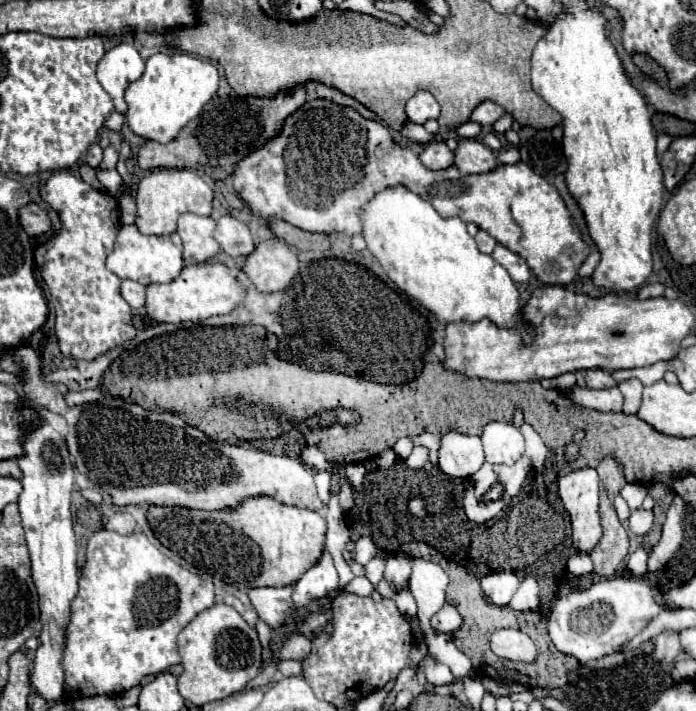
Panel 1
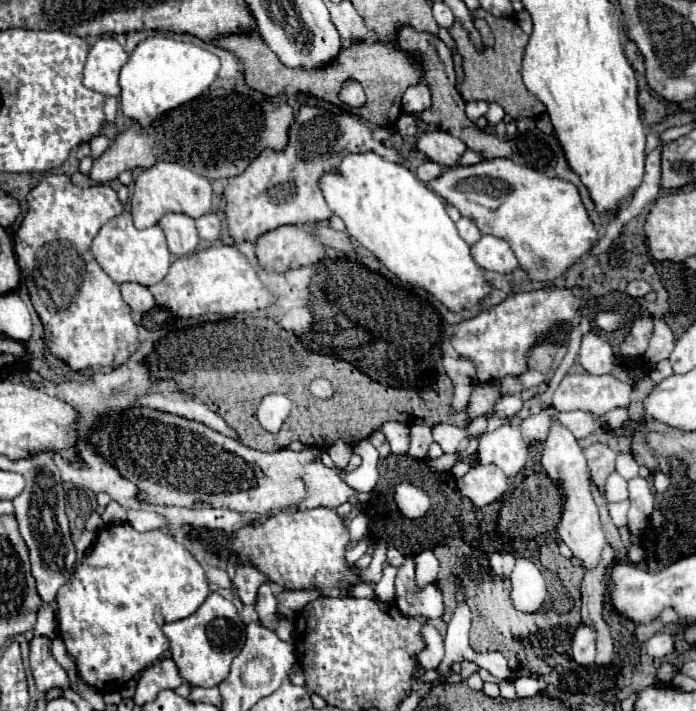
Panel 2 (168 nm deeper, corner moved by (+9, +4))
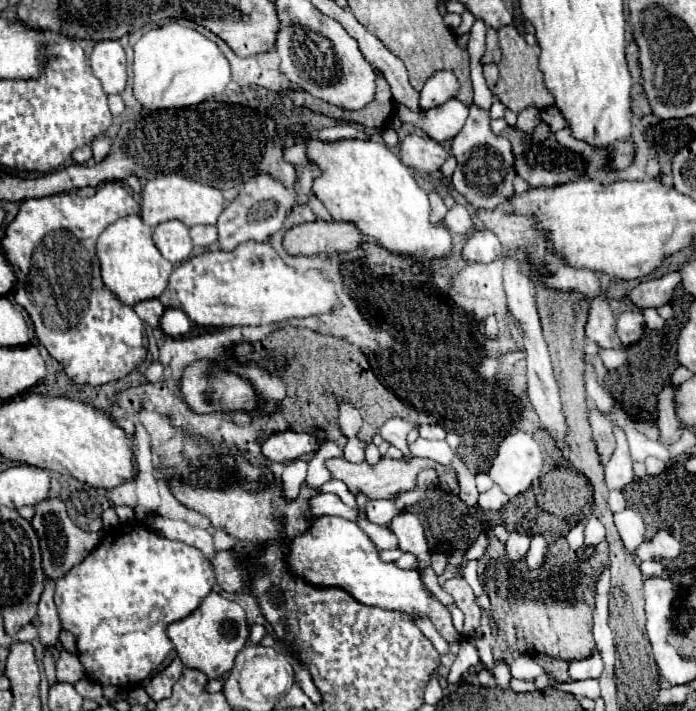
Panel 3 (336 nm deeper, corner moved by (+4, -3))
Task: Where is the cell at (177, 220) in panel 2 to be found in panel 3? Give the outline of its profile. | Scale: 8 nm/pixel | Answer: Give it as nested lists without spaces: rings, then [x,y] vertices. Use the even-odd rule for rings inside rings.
[[[168,220],[154,228],[154,244],[162,256],[174,264],[184,262],[192,254],[190,228],[180,220]]]

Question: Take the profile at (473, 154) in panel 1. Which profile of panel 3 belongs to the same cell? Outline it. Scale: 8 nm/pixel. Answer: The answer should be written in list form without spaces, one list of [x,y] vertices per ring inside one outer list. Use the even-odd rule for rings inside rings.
[[[410,134],[400,142],[400,160],[416,172],[438,172],[440,166],[450,158],[450,152],[428,136]]]

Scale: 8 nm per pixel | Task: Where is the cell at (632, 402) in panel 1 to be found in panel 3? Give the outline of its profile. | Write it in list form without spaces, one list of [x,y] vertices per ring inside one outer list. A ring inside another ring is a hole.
[[[612,426],[612,428],[614,428],[618,446],[616,446],[612,460],[606,466],[606,484],[610,490],[614,490],[614,488],[622,490],[624,486],[628,486],[634,480],[634,472],[632,472],[632,462],[630,462],[630,454],[628,454],[626,432],[620,426]]]

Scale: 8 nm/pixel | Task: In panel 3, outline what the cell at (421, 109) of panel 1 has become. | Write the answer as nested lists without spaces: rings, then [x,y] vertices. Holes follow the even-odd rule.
[[[436,72],[420,90],[420,108],[422,110],[436,108],[450,100],[452,96],[456,96],[456,92],[458,92],[456,76],[452,72]]]

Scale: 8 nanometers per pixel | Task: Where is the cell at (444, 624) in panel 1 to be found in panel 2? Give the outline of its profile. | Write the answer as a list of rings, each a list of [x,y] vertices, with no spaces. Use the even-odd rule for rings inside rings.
[[[405,555],[405,561],[399,567],[399,573],[395,579],[399,611],[411,617],[431,617],[431,619],[441,617],[445,611],[441,591],[435,585],[417,587],[413,575],[415,575],[413,555]],[[403,575],[409,575],[409,577],[403,577]]]

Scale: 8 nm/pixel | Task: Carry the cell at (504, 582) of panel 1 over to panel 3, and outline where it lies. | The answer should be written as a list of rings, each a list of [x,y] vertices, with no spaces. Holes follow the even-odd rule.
[[[512,532],[510,538],[508,538],[508,542],[504,546],[506,546],[506,558],[510,562],[520,562],[526,556],[528,548],[530,548],[530,538],[526,534]]]

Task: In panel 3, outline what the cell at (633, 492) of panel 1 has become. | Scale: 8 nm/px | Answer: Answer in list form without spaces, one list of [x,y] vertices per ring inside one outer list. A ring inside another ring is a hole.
[[[612,490],[610,492],[610,498],[608,498],[608,504],[612,508],[612,512],[620,512],[626,508],[626,500],[624,500],[624,494],[620,490]]]

